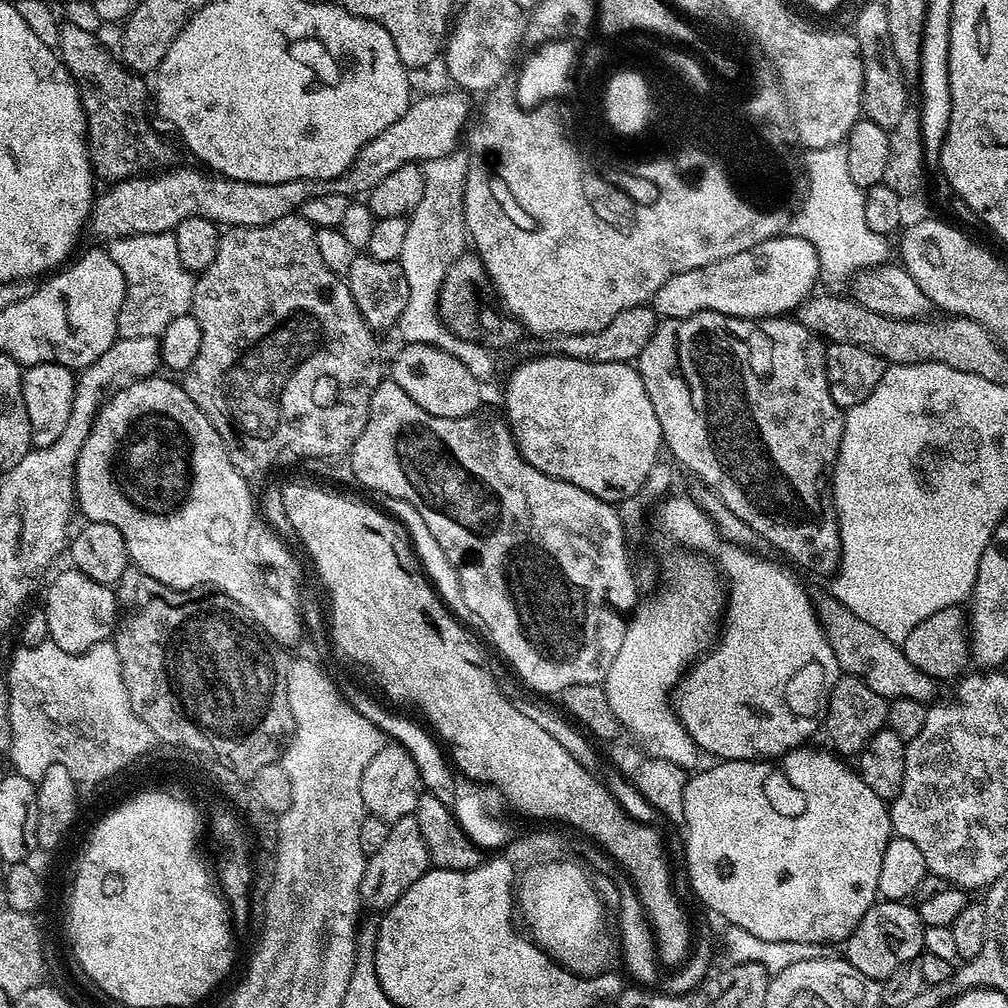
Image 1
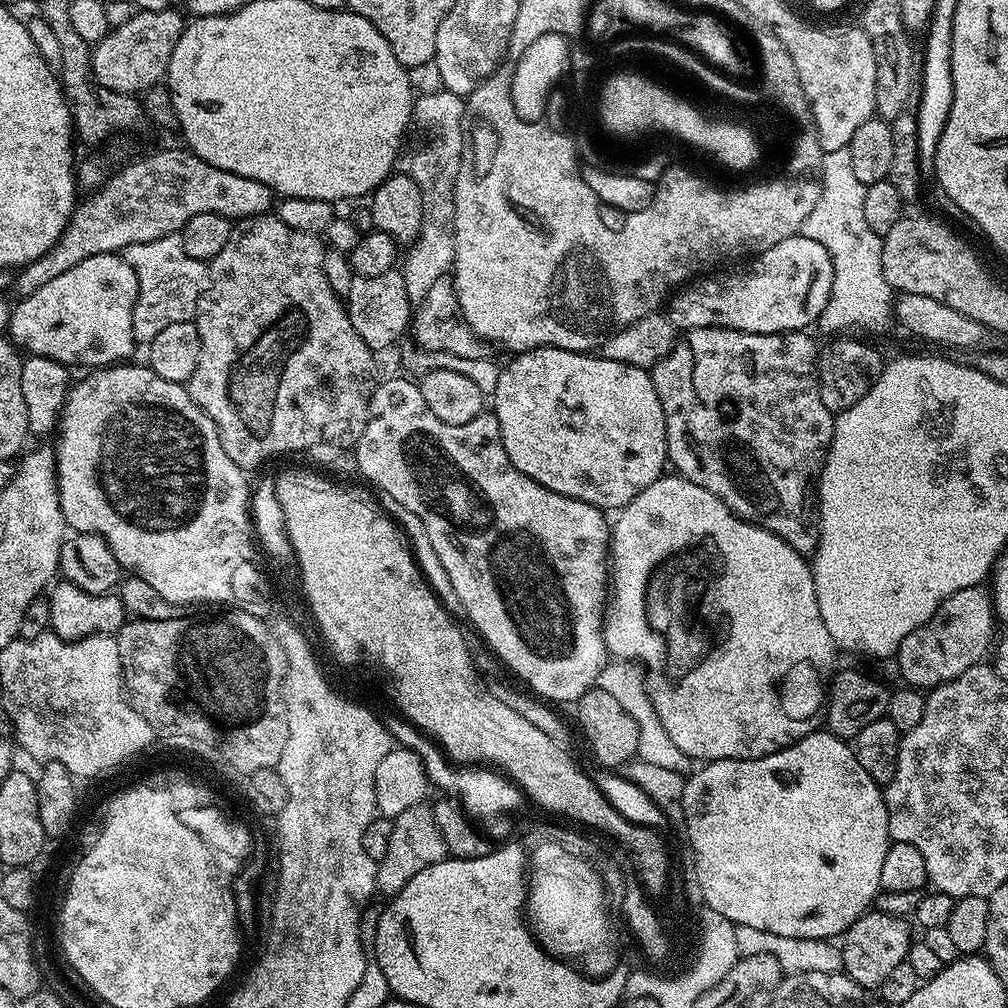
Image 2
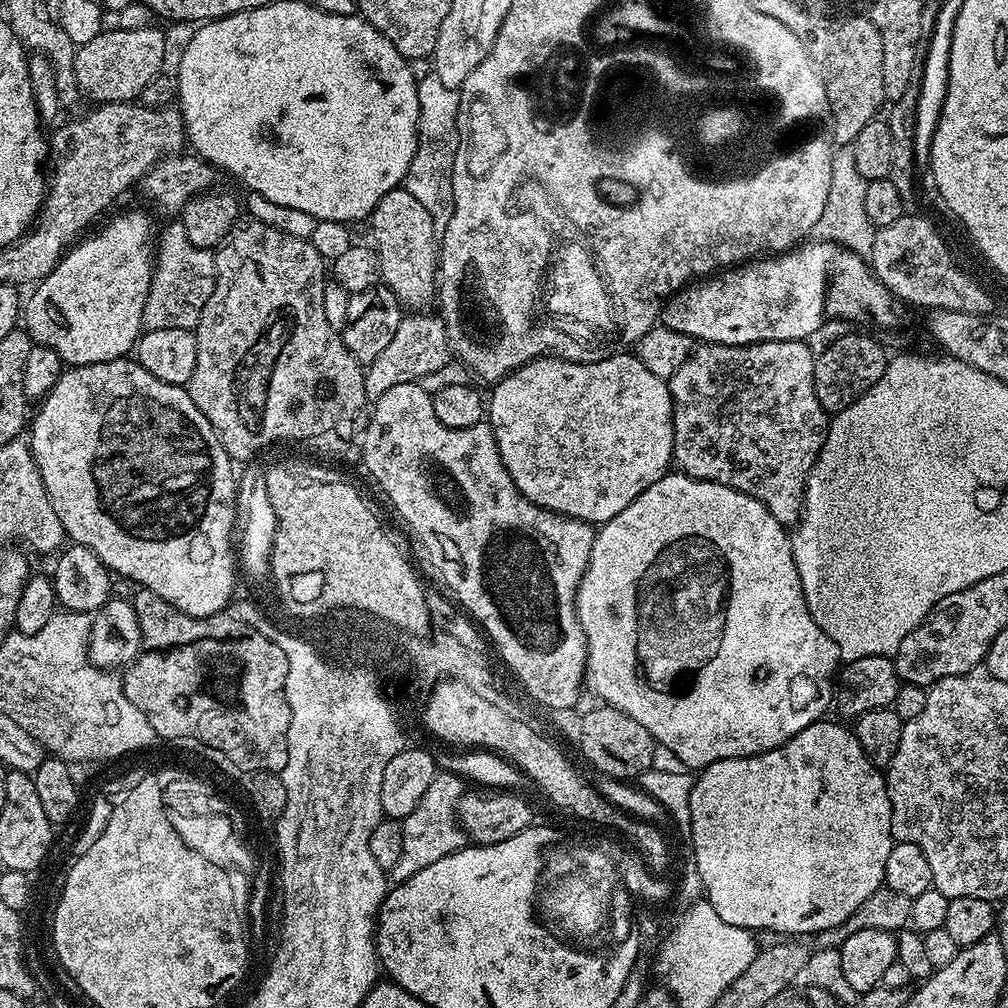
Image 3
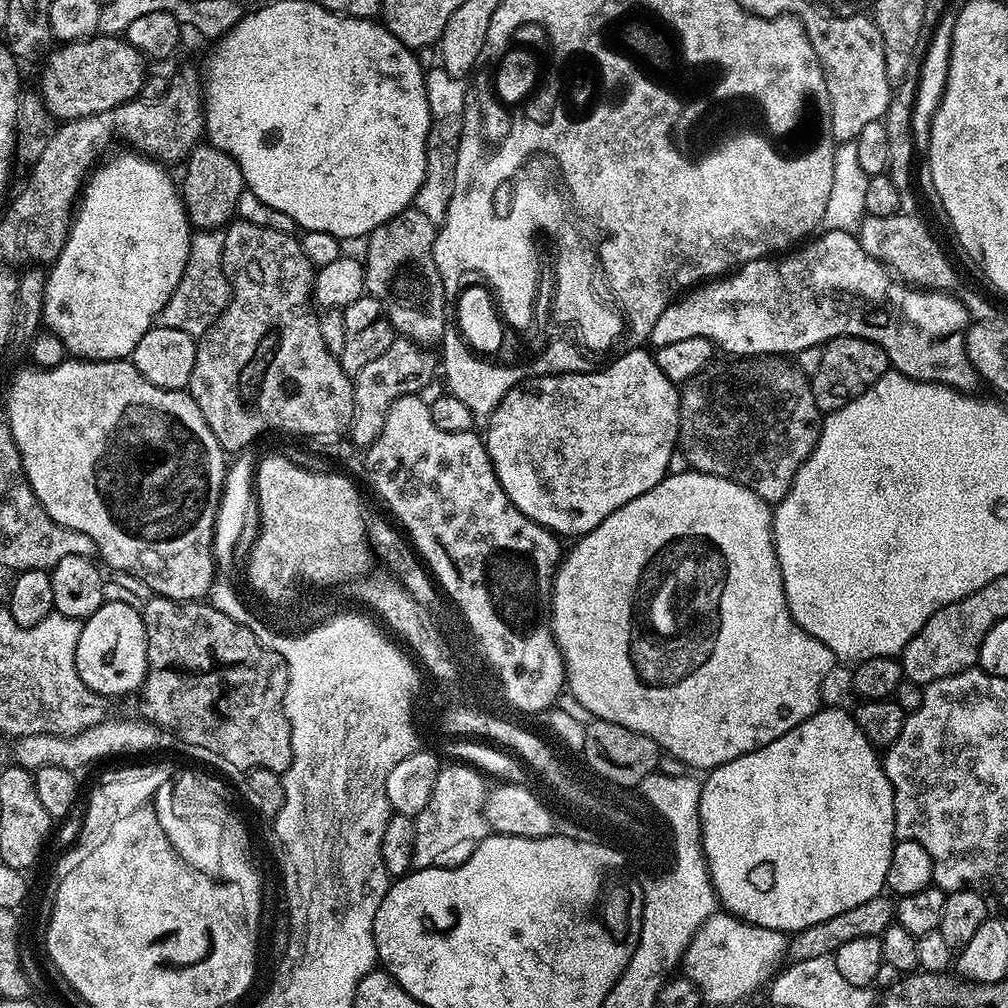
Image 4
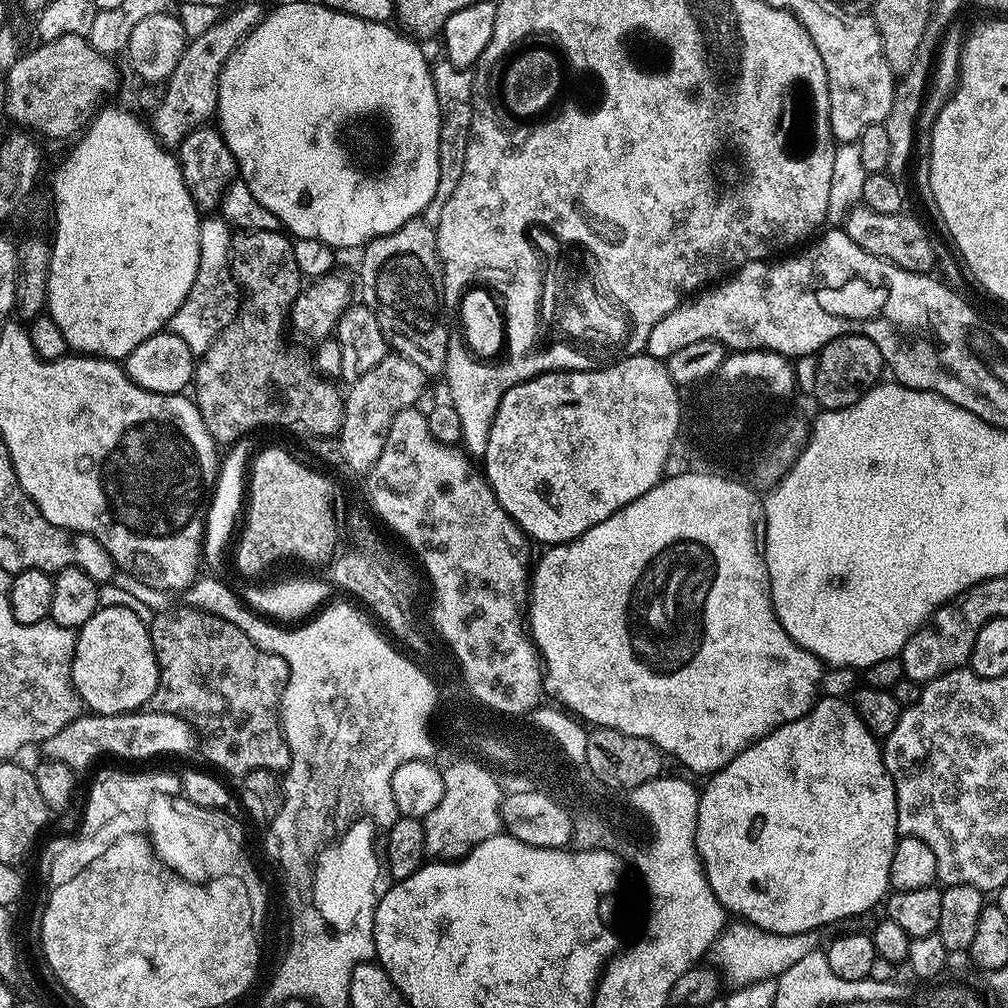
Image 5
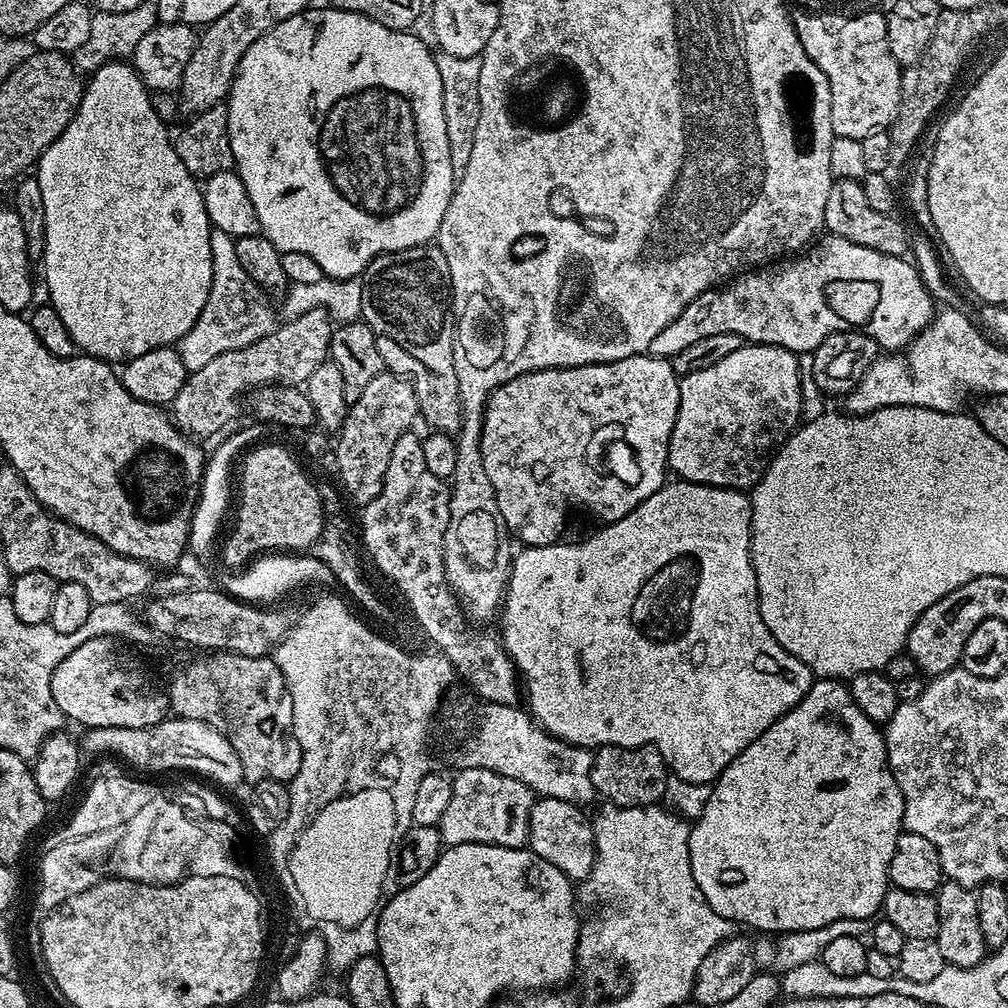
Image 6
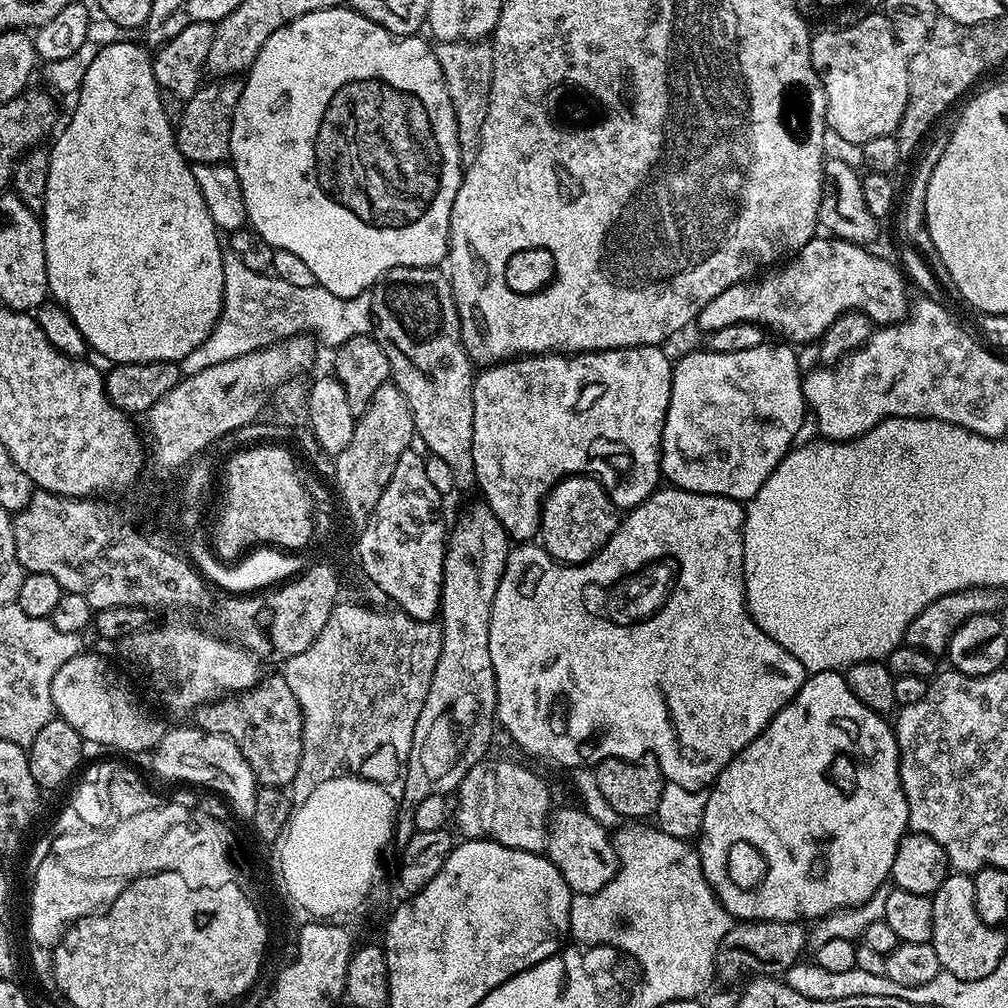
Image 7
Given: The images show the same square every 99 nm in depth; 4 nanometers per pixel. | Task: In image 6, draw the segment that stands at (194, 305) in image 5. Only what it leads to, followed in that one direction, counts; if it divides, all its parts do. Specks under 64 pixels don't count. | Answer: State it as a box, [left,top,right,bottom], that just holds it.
[178,231,268,372]

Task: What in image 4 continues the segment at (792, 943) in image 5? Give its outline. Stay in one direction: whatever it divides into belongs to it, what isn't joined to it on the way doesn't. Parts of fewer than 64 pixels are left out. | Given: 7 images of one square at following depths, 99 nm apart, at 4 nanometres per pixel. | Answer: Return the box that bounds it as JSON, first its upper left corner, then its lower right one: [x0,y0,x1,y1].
[682,910,790,1005]

